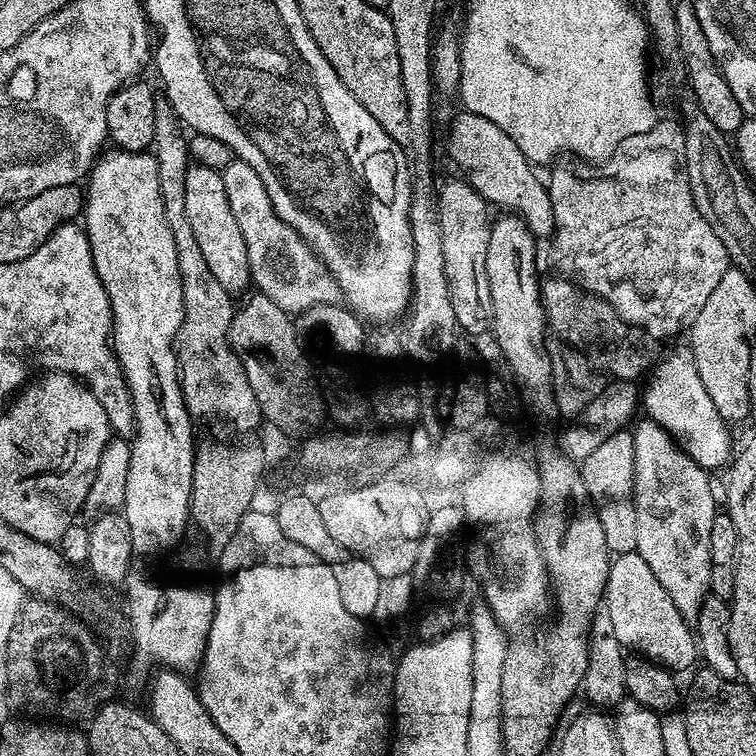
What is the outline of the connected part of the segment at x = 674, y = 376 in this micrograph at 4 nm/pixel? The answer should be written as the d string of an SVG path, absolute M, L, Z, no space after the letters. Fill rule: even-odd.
M684 343L677 348L666 349L661 356L659 353L647 380L648 385L642 388L642 408L648 411L645 412L647 419L670 433L676 445L700 468L723 469L734 456L732 436L728 433L729 425L714 407L710 394L706 394L706 386L698 375L698 366L694 366L691 347Z

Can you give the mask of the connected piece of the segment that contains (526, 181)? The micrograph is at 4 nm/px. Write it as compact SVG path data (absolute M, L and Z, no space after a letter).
M460 110L448 132L448 156L464 171L461 172L463 179L472 184L489 205L496 207L497 204L505 213L522 217L537 238L551 237L555 233L554 210L545 181L536 177L537 169L524 157L522 150L518 150L514 138L498 130L490 118Z

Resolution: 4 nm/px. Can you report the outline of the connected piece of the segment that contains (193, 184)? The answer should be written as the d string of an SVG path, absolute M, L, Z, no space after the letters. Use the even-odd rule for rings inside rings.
M189 163L186 170L186 218L194 229L198 246L206 257L214 278L218 278L222 290L233 294L247 293L247 288L252 284L250 258L246 254L242 229L234 218L234 210L230 210L230 198L226 198L226 186L221 172L210 170L210 166Z

